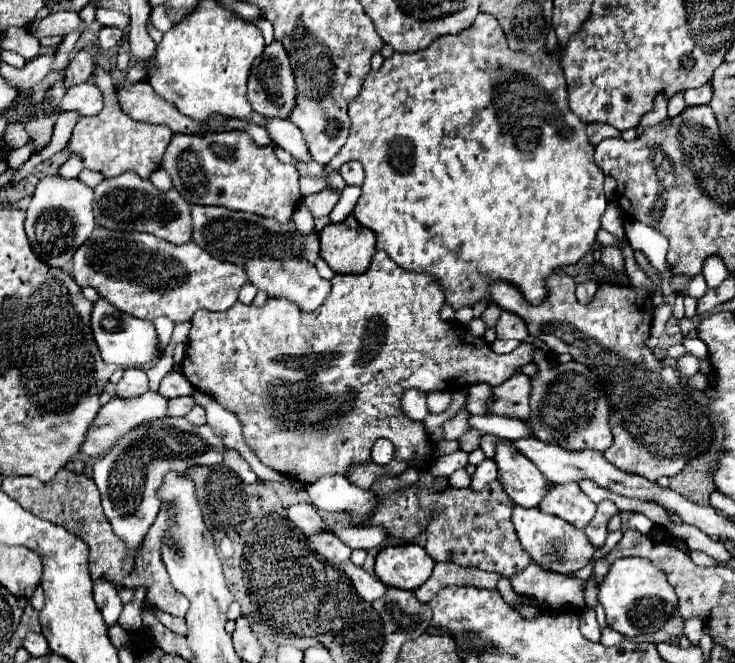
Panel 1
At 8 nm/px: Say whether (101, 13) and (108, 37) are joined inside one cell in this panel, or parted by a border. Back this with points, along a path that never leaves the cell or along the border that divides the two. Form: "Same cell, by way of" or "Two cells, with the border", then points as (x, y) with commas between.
Two cells, with the border (103, 27), (114, 27), (119, 28), (120, 30), (125, 30)

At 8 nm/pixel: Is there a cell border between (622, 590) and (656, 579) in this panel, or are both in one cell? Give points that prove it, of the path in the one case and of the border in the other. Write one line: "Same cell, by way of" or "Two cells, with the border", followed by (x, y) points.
Same cell, by way of (651, 584)

